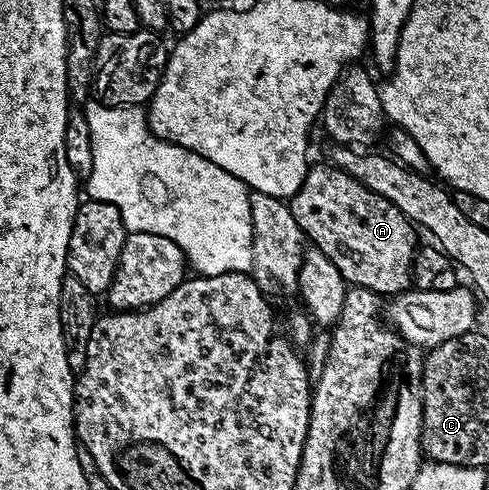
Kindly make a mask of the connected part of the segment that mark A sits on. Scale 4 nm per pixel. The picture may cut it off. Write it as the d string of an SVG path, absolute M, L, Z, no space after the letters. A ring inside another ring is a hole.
M324 161L308 166L301 189L289 201L292 217L308 240L329 257L329 261L340 270L341 277L348 284L364 287L380 297L406 292L413 283L413 264L417 258L415 251L416 228L411 220L397 209L395 203L373 193L361 181L357 181L340 167Z

